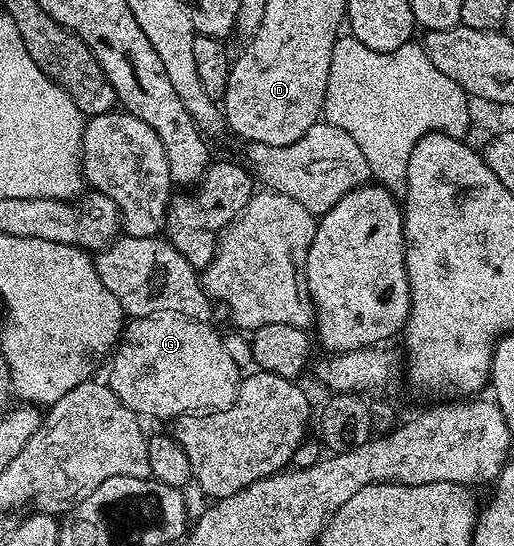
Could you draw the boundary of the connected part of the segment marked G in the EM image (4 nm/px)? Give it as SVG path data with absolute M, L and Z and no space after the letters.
M177 312L130 319L110 355L111 389L122 404L144 419L174 420L186 414L228 410L239 395L241 367L233 364L225 352L223 334L213 327Z

